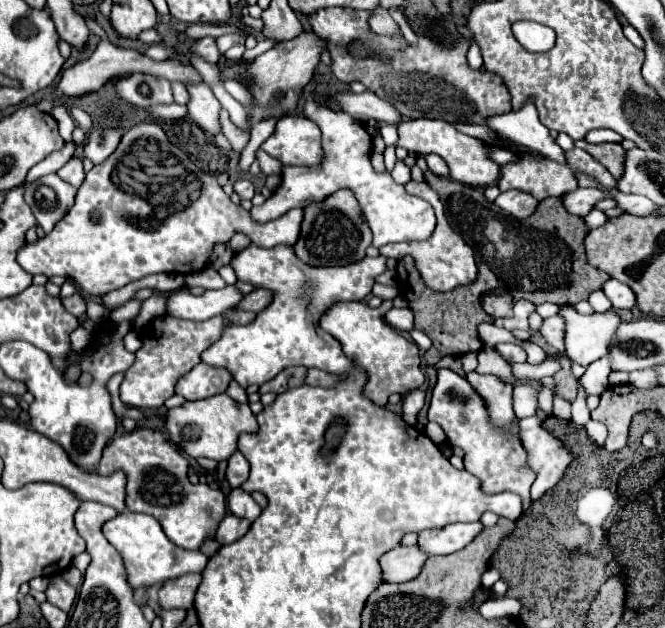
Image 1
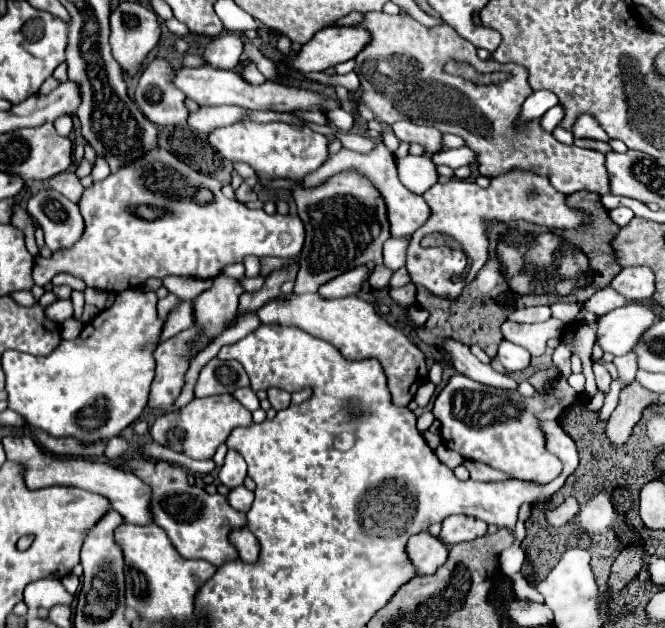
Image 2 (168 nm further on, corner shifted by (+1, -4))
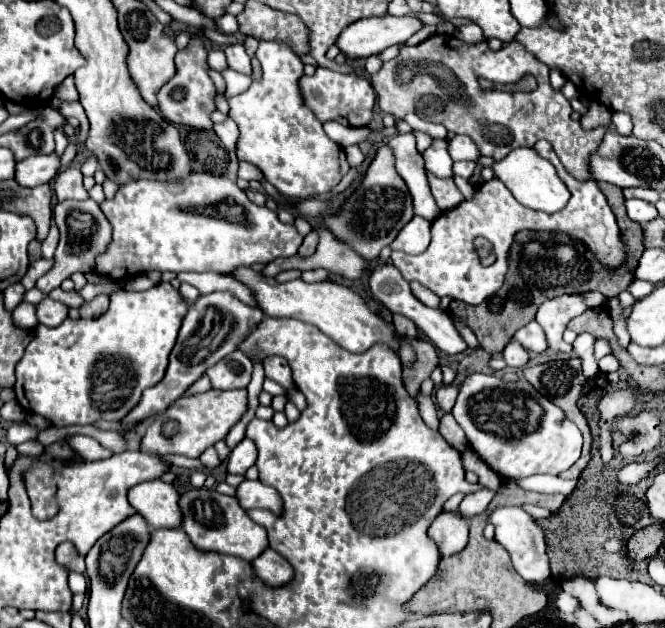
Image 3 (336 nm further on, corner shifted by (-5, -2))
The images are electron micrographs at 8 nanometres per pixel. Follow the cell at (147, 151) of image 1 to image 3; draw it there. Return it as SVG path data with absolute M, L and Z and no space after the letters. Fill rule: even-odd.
M190 172L180 180L168 182L132 180L120 186L116 196L104 200L100 208L112 224L112 242L104 254L96 256L96 272L116 280L126 280L126 276L134 278L152 270L230 274L254 262L268 264L276 258L294 256L304 240L292 224L280 222L276 212L252 204L236 182L212 176L210 172ZM226 198L232 198L244 208L244 224L186 212L192 206L206 206Z

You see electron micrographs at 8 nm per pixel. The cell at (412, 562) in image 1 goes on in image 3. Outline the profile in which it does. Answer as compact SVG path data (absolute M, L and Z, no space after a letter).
M442 512L428 528L428 536L436 542L442 556L458 554L458 550L464 550L468 542L468 522L462 520L456 512Z

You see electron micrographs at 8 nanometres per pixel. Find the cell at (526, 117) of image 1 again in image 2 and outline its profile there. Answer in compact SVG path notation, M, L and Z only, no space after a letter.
M538 90L534 92L530 98L526 98L526 102L522 104L522 116L520 116L520 124L540 118L546 110L550 110L552 106L558 104L558 96L550 90Z

